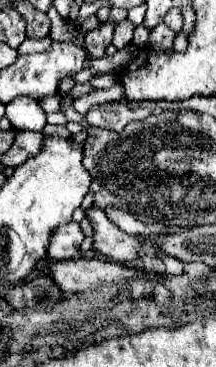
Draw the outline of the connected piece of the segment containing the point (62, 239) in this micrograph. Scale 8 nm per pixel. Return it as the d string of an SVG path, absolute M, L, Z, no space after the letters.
M77 222L61 224L53 230L51 242L47 246L47 256L51 260L67 260L77 256L77 248L83 240L83 232Z

